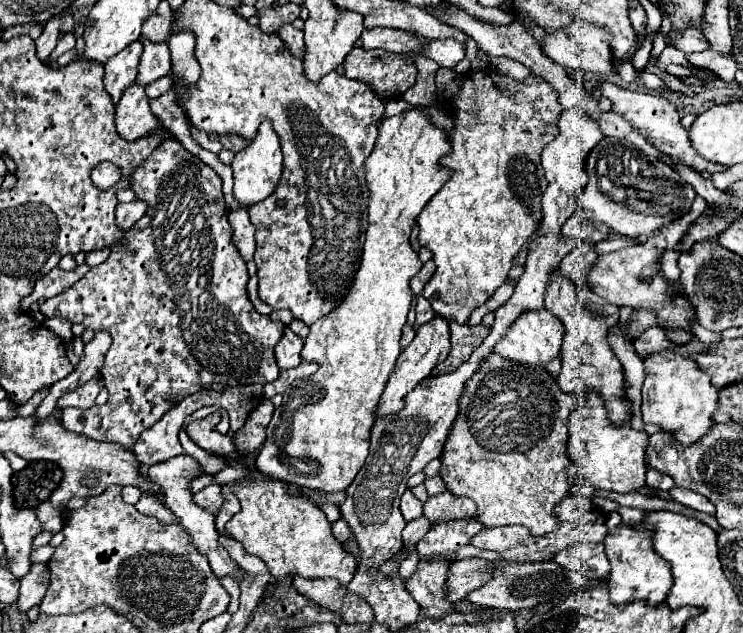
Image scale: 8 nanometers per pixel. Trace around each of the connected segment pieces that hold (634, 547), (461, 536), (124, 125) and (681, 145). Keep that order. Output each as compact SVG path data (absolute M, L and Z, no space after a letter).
M619 523L615 529L607 533L607 539L603 541L605 553L611 563L609 571L609 593L611 593L611 603L633 603L633 601L647 601L649 605L659 605L667 599L667 593L673 585L673 575L671 567L667 561L663 561L651 543L651 535L655 533L655 527L649 523L635 523L635 525L625 525Z
M451 519L451 521L439 521L433 523L427 535L417 543L417 551L421 559L431 559L435 555L441 555L451 561L451 551L459 549L461 545L467 545L473 535L477 535L483 529L481 523L475 519Z
M133 83L121 97L115 113L115 125L117 133L125 141L135 141L141 137L155 135L161 127L159 119L149 109L149 99L145 95L145 89Z
M601 83L599 91L603 93L603 97L607 97L613 103L613 111L619 113L623 119L627 119L631 123L631 127L635 127L637 131L641 131L653 143L653 147L657 147L659 151L663 151L663 153L679 159L681 163L693 167L695 171L707 171L707 173L723 171L723 165L715 165L715 163L705 161L691 147L687 131L681 127L679 113L675 111L675 107L667 99L657 97L657 95L649 95L649 93L641 93L641 91L627 91L627 89L621 89L621 87L611 85L611 83Z

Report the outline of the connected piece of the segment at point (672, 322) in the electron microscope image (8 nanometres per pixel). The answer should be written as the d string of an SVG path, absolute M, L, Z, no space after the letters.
M631 243L629 247L617 249L613 253L599 253L597 261L587 269L585 273L585 285L597 293L599 297L607 299L613 305L627 305L631 309L639 309L639 307L651 307L657 311L657 325L667 327L667 329L689 329L689 321L695 317L695 309L691 307L691 303L677 293L677 289L673 291L673 295L667 295L667 281L663 279L663 273L655 275L651 283L643 283L639 281L641 271L651 265L657 263L657 253L661 249L655 249L653 245L647 243Z

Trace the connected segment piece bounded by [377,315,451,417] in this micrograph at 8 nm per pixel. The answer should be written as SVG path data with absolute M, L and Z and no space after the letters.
M433 317L429 323L425 323L423 327L419 327L417 331L417 337L413 339L413 343L401 351L397 363L395 363L395 369L393 369L393 375L389 377L387 385L385 385L385 391L381 395L381 403L379 403L379 409L377 409L377 417L385 417L385 415L391 415L391 413L397 413L401 407L403 407L403 397L417 385L421 383L425 377L431 375L433 367L437 363L441 363L447 355L449 355L449 349L451 349L451 343L449 343L449 325L447 325L447 319L445 317Z

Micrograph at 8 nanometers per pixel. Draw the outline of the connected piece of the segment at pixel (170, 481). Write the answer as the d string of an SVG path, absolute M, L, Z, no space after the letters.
M179 455L179 457L171 457L167 459L165 463L157 463L157 465L151 465L149 467L149 479L153 483L157 483L163 491L165 491L165 505L177 515L179 523L183 525L183 529L191 535L191 541L195 543L195 547L205 553L209 557L209 565L213 569L213 573L223 579L223 577L231 577L235 579L235 573L239 571L239 565L229 557L227 549L219 543L219 533L215 529L215 523L213 523L213 515L209 511L203 511L203 507L195 505L193 499L191 499L191 493L189 493L189 483L199 475L197 471L197 461L187 457L187 455Z

